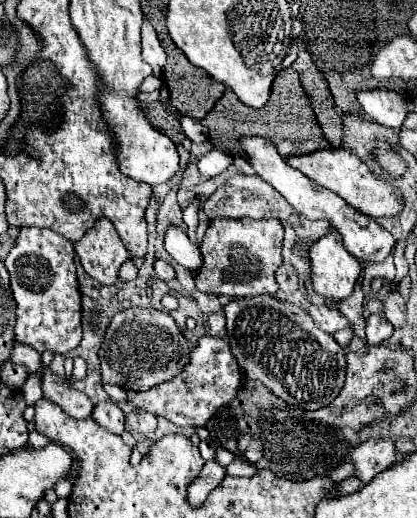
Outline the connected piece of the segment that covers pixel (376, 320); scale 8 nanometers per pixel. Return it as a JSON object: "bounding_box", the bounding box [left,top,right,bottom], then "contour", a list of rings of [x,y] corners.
{"bounding_box":[366,315,394,345],"contour":[[[370,315],[366,319],[366,343],[368,345],[378,345],[384,339],[388,339],[392,335],[394,327],[380,315]]]}

